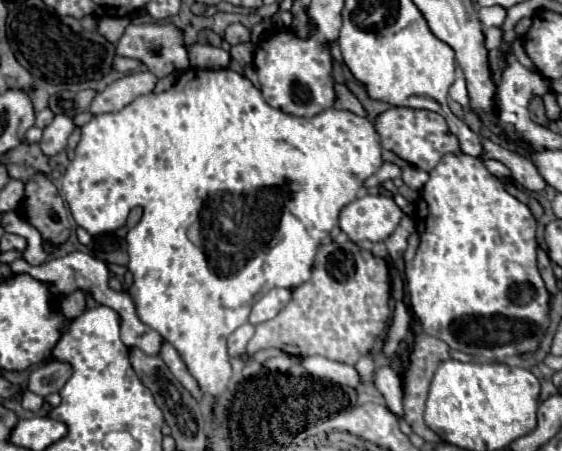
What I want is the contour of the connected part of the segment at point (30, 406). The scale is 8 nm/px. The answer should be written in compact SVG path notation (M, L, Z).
M24 391L24 397L22 397L22 407L24 409L28 409L28 411L32 411L32 413L36 413L36 411L40 411L42 407L44 407L44 397L42 395L36 395L36 393L32 393L32 391Z

